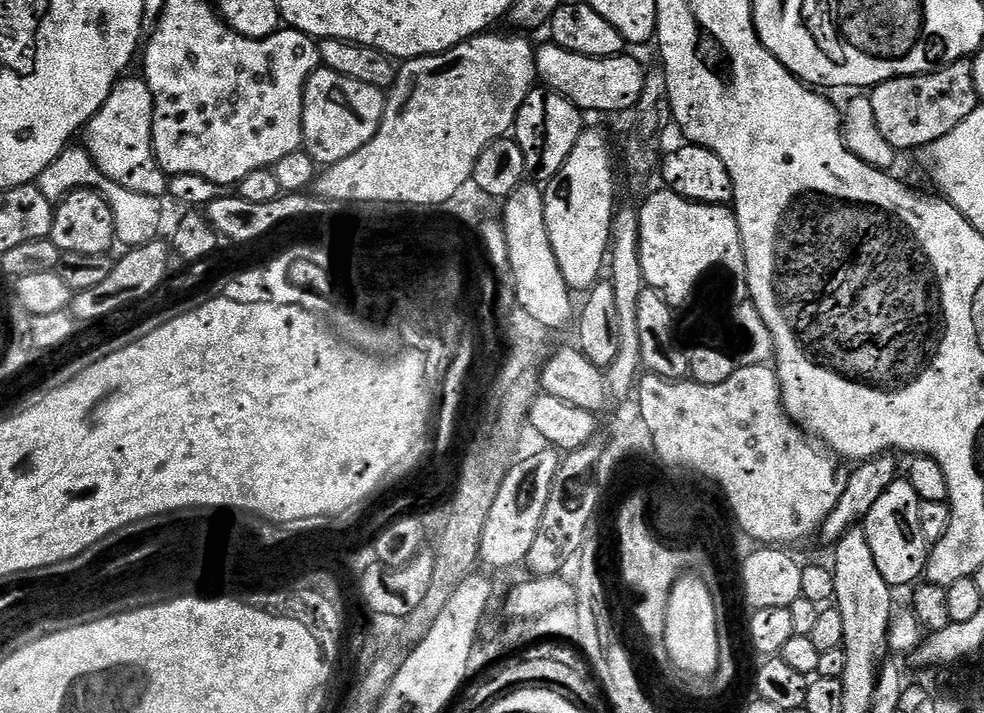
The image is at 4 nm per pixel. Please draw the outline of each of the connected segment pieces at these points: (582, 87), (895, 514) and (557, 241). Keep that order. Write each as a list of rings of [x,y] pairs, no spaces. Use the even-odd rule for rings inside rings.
[[[545,42],[536,48],[536,75],[543,87],[551,88],[566,97],[581,113],[626,112],[631,113],[642,94],[646,68],[629,54],[610,58],[590,58],[562,50],[562,46]]]
[[[898,478],[886,486],[886,491],[862,521],[866,542],[870,542],[870,550],[874,553],[874,563],[893,590],[915,585],[928,566],[930,546],[926,538],[922,538],[922,522],[918,519],[920,501],[908,479]]]
[[[591,128],[581,132],[562,170],[542,188],[550,246],[554,246],[554,258],[558,258],[562,278],[566,278],[569,288],[576,294],[587,293],[601,279],[600,271],[603,268],[605,271],[612,238],[612,203],[616,200],[612,148],[598,129]]]

